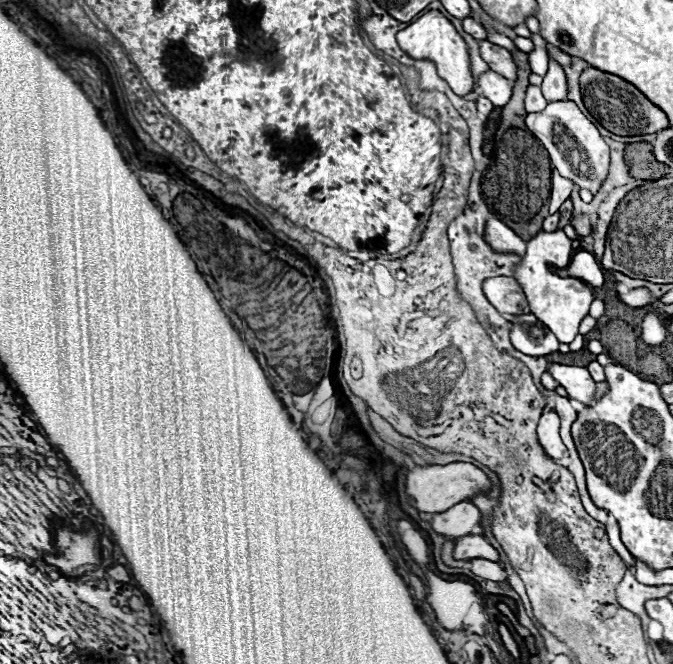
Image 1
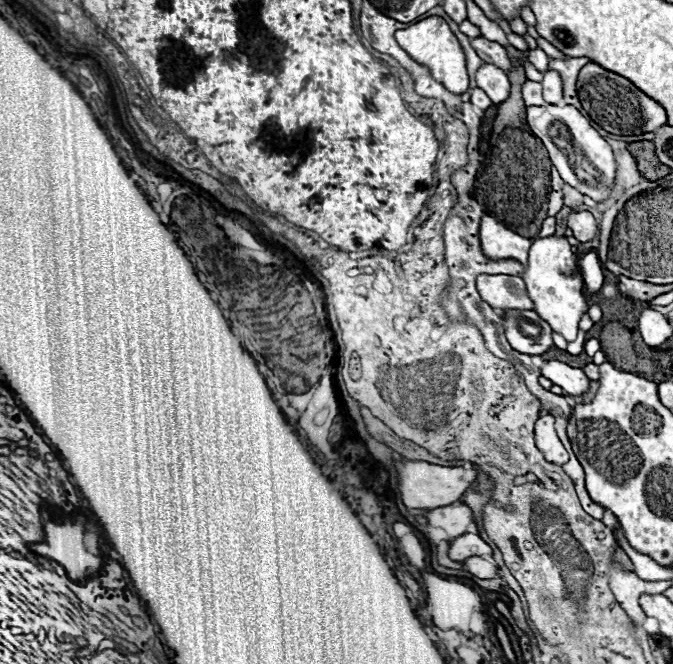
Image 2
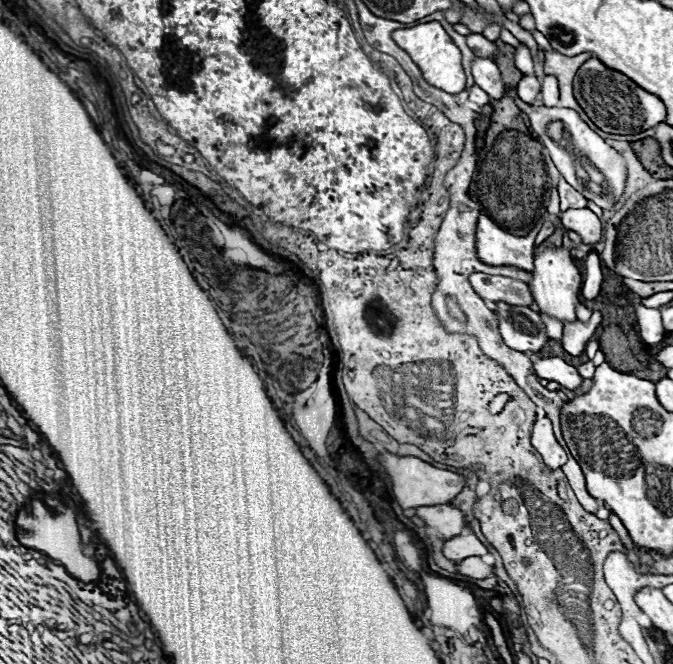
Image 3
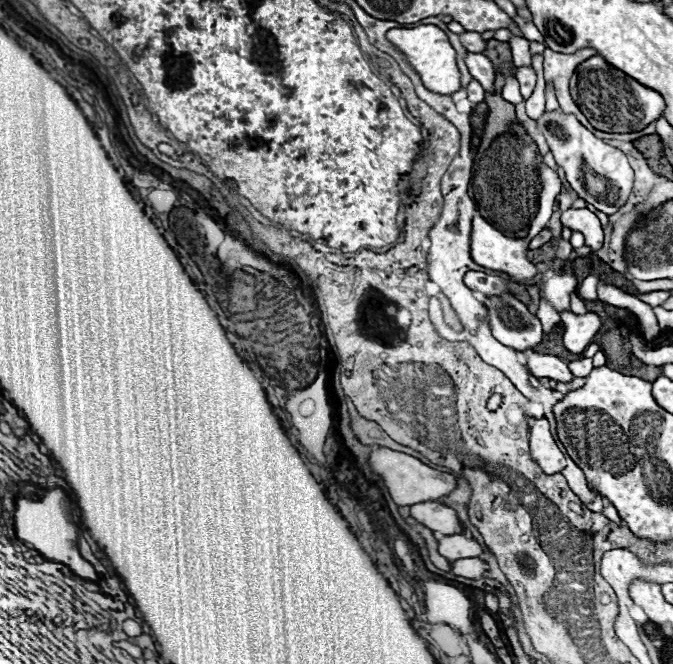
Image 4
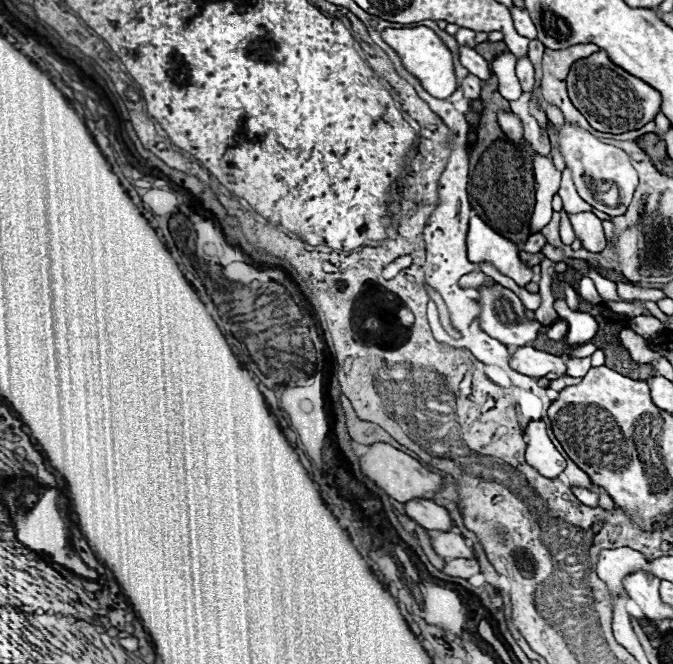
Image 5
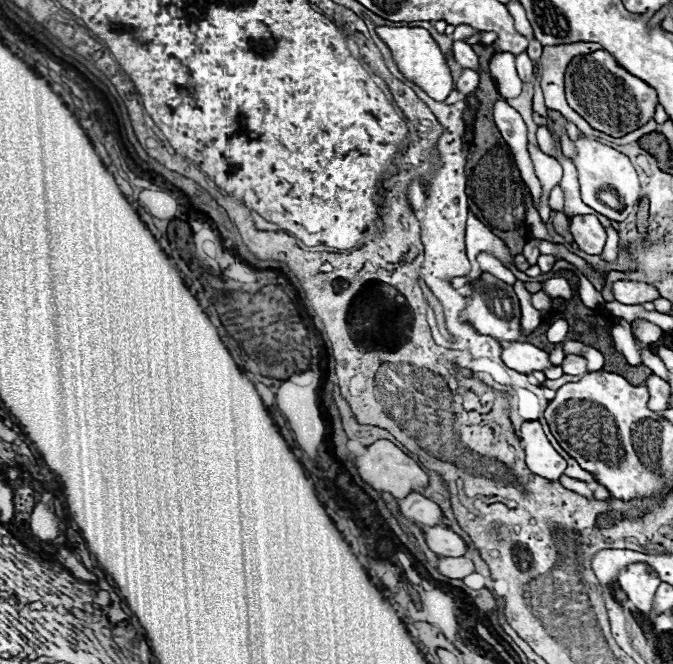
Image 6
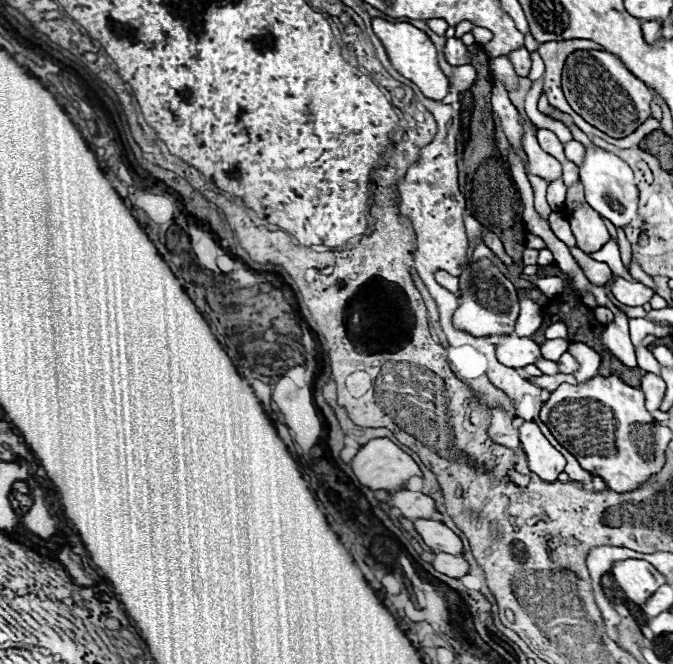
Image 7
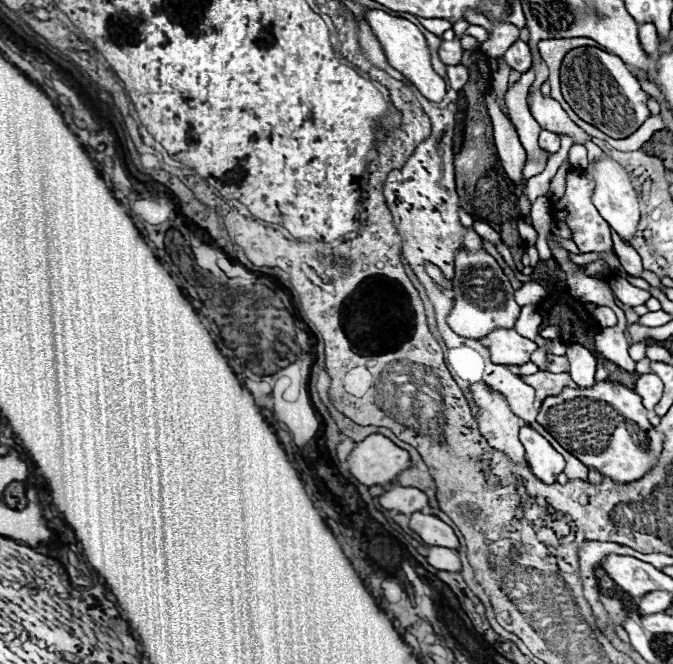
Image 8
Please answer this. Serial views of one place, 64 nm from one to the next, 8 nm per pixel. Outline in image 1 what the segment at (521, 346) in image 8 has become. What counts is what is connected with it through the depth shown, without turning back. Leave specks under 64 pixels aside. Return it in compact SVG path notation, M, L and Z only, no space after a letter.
M548 364L548 374L552 374L552 378L566 388L568 396L574 400L580 400L582 404L590 406L594 404L594 380L590 378L586 368L580 366L566 366L566 364Z

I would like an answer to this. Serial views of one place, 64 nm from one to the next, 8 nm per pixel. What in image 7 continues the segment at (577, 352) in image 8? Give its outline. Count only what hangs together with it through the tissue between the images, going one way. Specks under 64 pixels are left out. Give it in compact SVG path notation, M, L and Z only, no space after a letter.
M582 342L570 344L568 352L580 362L580 370L574 372L574 378L578 382L588 382L590 378L594 378L598 374L598 366L600 366L600 354L594 352L592 348L588 348Z

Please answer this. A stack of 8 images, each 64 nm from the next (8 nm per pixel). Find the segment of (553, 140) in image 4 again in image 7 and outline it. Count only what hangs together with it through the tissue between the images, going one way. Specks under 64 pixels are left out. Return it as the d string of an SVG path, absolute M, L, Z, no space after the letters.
M586 148L586 160L580 166L580 180L584 182L586 202L616 228L626 228L634 216L638 216L638 188L634 184L632 168L620 160L616 154L610 154L602 148Z

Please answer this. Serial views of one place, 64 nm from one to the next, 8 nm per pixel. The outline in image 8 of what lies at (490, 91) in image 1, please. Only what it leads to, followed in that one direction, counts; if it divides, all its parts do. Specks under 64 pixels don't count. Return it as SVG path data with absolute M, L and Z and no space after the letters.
M444 40L438 48L438 56L444 64L460 64L462 58L462 48L458 40Z

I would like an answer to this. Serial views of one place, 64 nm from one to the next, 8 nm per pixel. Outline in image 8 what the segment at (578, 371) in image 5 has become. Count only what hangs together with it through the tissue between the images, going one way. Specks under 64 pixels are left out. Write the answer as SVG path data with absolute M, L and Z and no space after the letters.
M548 354L548 368L550 372L566 372L568 370L568 360L566 356L552 356Z

